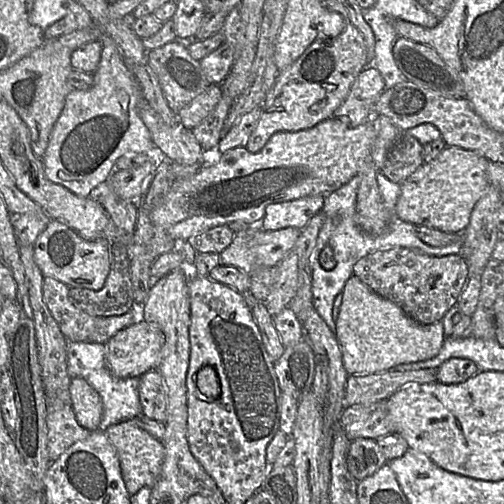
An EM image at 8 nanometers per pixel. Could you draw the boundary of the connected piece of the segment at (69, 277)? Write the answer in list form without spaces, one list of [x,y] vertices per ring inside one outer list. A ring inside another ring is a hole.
[[[52,219],[34,243],[34,261],[44,277],[52,277],[68,287],[100,290],[110,271],[109,248],[111,242],[107,239],[86,240],[67,225]]]

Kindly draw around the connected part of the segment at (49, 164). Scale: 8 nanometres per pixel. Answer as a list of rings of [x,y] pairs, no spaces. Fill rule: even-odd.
[[[107,34],[101,38],[102,53],[99,65],[93,73],[93,86],[87,90],[73,89],[66,97],[65,106],[58,117],[48,146],[42,158],[45,176],[53,183],[59,184],[80,197],[94,195],[94,189],[105,182],[116,168],[116,161],[129,153],[143,153],[149,156],[154,169],[163,159],[167,159],[157,148],[150,131],[139,115],[143,100],[141,87],[133,72],[125,65],[115,41]]]

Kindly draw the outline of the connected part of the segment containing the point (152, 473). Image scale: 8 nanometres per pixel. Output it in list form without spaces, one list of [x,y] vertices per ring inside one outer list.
[[[136,418],[113,424],[104,432],[118,455],[122,478],[129,495],[136,494],[145,486],[152,488],[160,475],[164,459],[162,442],[141,428]]]

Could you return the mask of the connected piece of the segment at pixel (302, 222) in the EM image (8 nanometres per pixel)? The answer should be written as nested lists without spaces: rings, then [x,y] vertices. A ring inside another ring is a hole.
[[[314,195],[296,200],[268,204],[265,208],[262,229],[276,231],[287,227],[302,230],[310,219],[319,213],[326,195]]]

